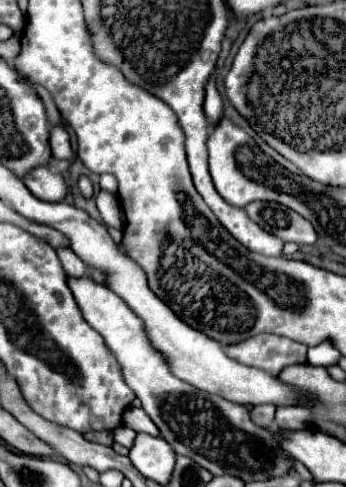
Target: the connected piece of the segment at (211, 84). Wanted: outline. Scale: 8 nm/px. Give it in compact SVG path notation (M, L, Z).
M211 76L211 80L207 82L205 112L207 112L207 118L209 118L211 126L215 126L221 120L221 114L223 114L223 98L221 98L217 86L215 86L215 76Z

